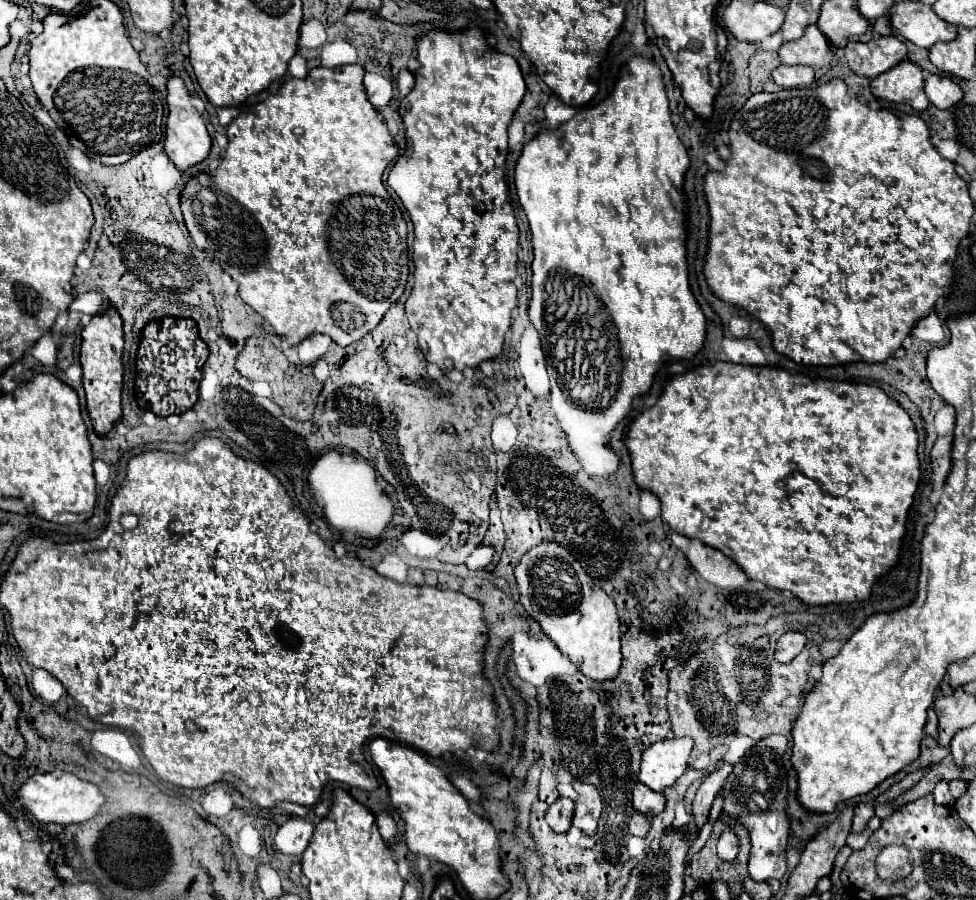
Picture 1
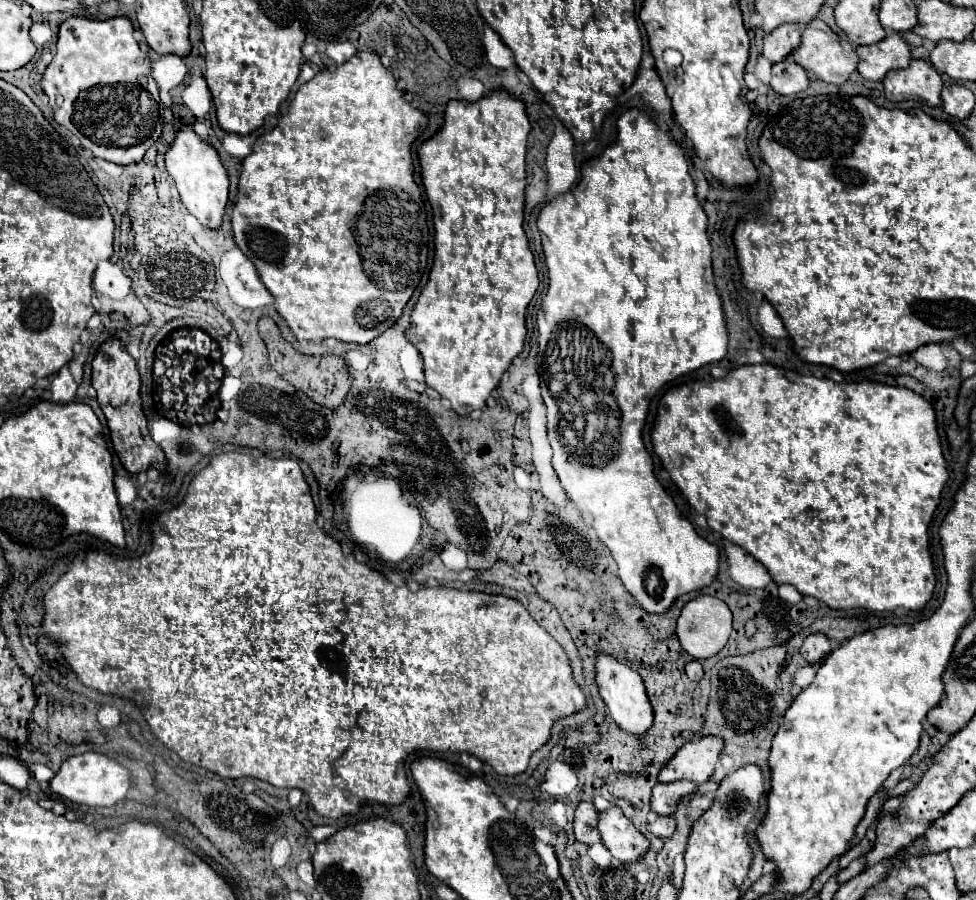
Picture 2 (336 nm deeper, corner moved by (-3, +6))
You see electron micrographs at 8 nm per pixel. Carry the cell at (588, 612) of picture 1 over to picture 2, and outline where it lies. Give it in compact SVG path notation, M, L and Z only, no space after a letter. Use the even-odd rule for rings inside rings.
M599 654L597 656L597 684L599 684L599 692L601 692L603 702L607 704L609 712L611 712L611 718L617 722L617 726L623 732L627 732L631 736L641 736L653 726L651 702L647 698L641 676L633 668L629 668L625 662L615 660L613 656Z

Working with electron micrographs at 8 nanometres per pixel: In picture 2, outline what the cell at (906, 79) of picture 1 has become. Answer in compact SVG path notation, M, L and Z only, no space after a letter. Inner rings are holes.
M911 60L905 70L891 70L885 80L885 96L891 102L901 102L907 98L917 98L927 106L941 104L941 74L923 60Z

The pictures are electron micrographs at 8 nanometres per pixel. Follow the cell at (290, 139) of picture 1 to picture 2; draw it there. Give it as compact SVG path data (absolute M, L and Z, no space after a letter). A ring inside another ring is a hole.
M357 52L351 60L337 66L335 70L319 72L313 80L303 84L297 90L289 106L289 114L281 116L279 126L275 126L271 132L259 136L257 142L253 144L253 154L249 154L243 160L243 170L239 176L239 196L237 196L237 204L233 206L233 216L231 216L235 244L255 264L263 284L275 296L277 312L287 320L297 340L335 338L343 342L367 344L399 320L405 304L409 302L411 294L419 286L427 270L427 260L429 260L427 210L425 210L421 190L415 184L415 178L413 178L415 172L411 164L411 146L427 124L429 124L429 118L403 98L403 92L399 90L395 76L381 64L379 56L373 52Z

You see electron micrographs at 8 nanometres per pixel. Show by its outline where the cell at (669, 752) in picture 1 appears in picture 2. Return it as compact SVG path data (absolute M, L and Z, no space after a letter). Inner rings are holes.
M703 736L687 742L671 762L659 772L659 782L691 780L703 784L713 776L715 762L725 748L725 740L719 736Z

